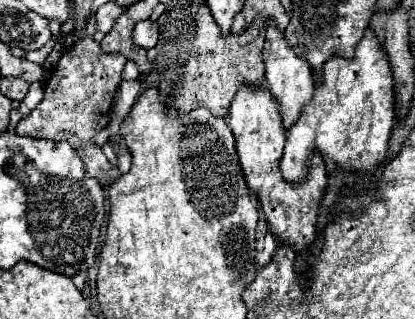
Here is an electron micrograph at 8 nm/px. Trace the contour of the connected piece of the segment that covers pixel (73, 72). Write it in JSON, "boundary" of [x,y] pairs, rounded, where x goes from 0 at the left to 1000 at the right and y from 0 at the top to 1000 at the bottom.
{"boundary":[[[222,113],[188,125],[154,163],[140,207],[125,219],[106,270],[106,313],[67,370],[43,382],[39,420],[159,439],[173,464],[183,464],[188,489],[198,495],[207,552],[236,558],[241,577],[260,589],[275,564],[289,558],[289,533],[260,508],[246,464],[222,451],[222,433],[260,395],[265,339],[275,320],[275,295],[294,257],[299,201],[304,176],[251,163],[241,150],[241,132],[231,132]]]}

